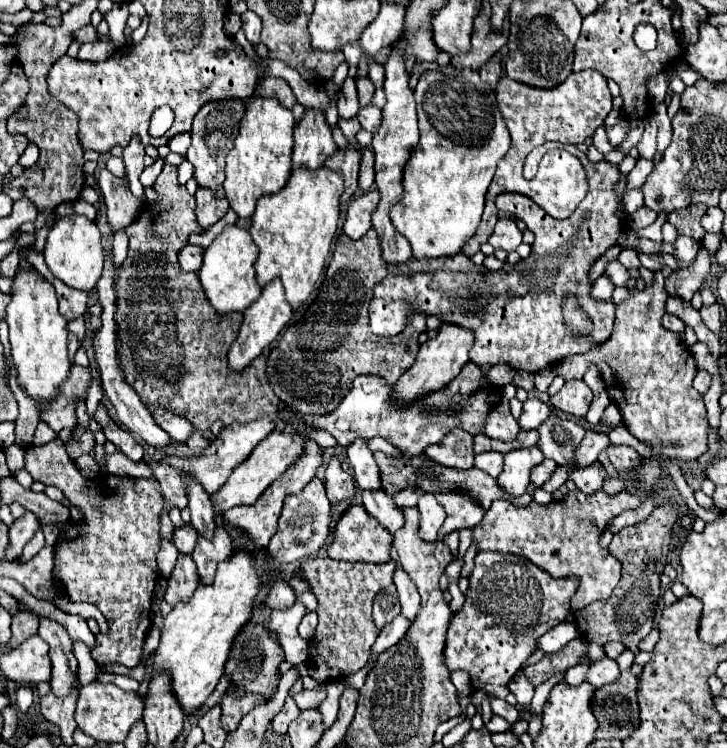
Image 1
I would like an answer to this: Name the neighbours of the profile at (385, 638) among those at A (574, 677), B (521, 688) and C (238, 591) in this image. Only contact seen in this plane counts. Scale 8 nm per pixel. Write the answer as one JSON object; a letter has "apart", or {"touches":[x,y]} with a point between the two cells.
{"A":"apart","B":"apart","C":"apart"}

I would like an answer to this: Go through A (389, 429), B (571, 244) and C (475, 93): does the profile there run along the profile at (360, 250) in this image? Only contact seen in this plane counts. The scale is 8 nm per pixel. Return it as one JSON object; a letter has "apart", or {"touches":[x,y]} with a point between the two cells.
{"A":{"touches":[347,393]},"B":{"touches":[404,275]},"C":{"touches":[435,257]}}

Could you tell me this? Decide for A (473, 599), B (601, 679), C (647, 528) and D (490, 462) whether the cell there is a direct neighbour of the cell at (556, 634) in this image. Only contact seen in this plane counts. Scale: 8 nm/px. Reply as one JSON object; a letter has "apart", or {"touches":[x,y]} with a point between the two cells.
{"A":{"touches":[547,631]},"B":"apart","C":{"touches":[578,629]},"D":"apart"}

